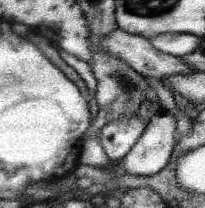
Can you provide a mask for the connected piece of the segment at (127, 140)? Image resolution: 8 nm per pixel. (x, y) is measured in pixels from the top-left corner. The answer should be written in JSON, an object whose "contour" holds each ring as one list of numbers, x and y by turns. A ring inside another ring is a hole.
{"contour":[[126,115,102,131,100,142,110,159,122,159,133,149,148,126,149,121,140,119,137,115]]}

